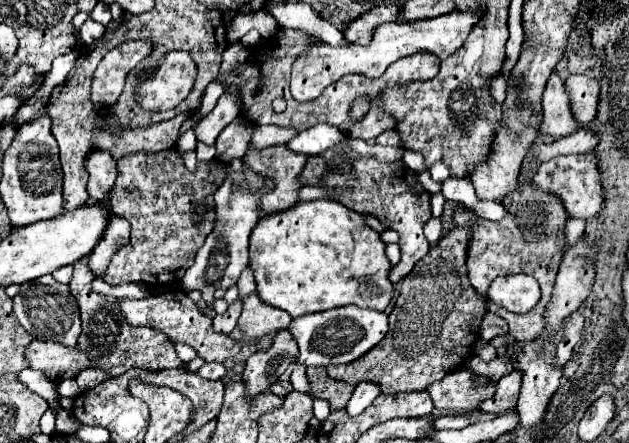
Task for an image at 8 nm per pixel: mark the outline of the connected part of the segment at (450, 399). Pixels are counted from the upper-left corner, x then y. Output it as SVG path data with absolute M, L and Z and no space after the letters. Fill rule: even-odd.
M458 368L446 374L438 384L432 384L428 392L434 400L436 410L464 416L480 410L480 404L494 394L494 384L490 384L488 388L474 386L472 376L474 374L470 370Z

